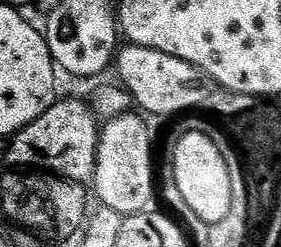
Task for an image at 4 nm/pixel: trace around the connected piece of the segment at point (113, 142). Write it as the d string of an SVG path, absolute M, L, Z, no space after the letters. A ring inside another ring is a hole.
M135 111L122 113L120 117L110 118L99 130L93 193L99 205L124 215L144 212L155 193L151 182L151 133L142 119Z

